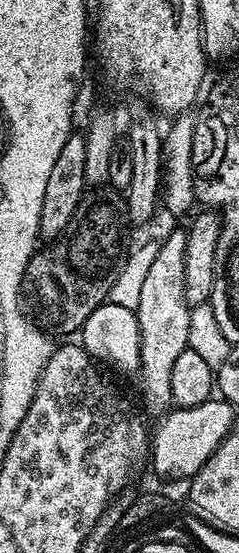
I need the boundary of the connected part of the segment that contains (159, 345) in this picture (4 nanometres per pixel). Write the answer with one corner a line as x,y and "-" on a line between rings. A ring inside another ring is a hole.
174,229
163,240
161,239
156,251
156,259
152,259
152,267
149,268
147,275
144,277
144,283
141,284
140,303
137,307
138,326
140,327
140,363
138,364
138,373
142,377
142,401
151,409
152,412
162,415
171,408
172,405
172,366
175,365
176,359
188,348
189,343
189,317
191,306
187,305
184,297
184,247
186,246
186,229

